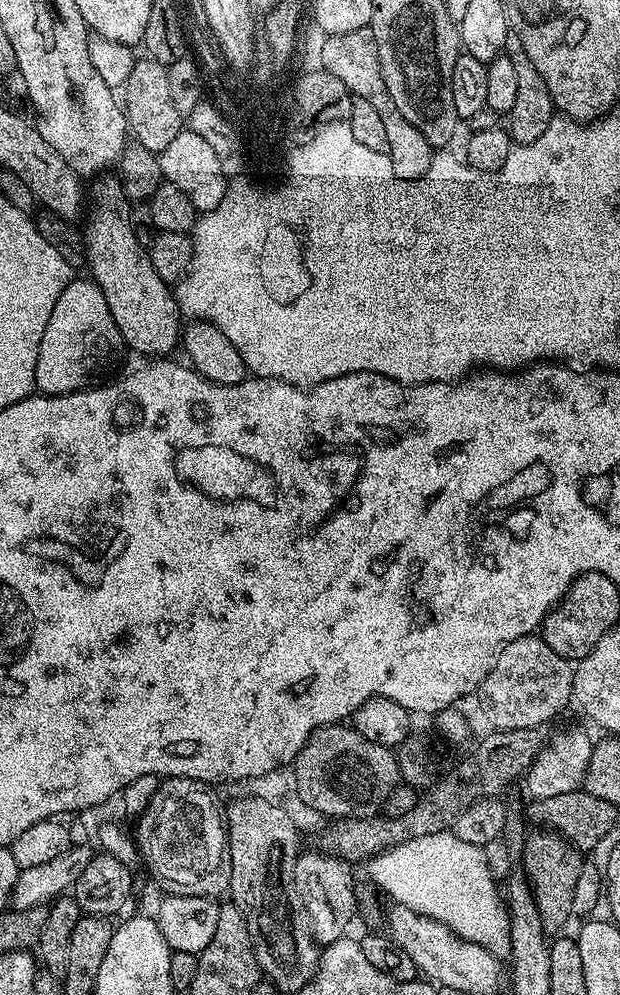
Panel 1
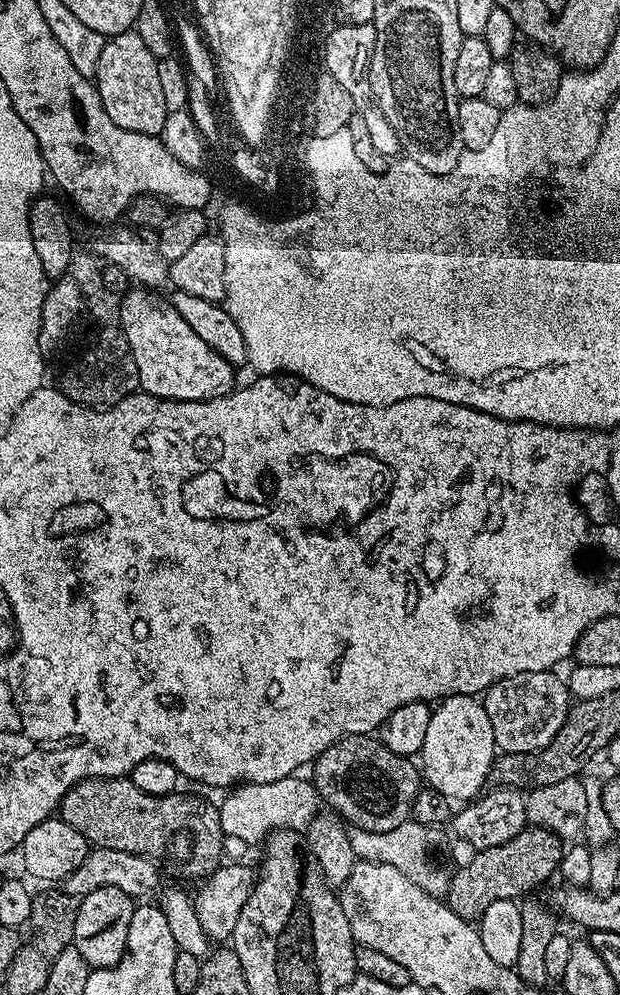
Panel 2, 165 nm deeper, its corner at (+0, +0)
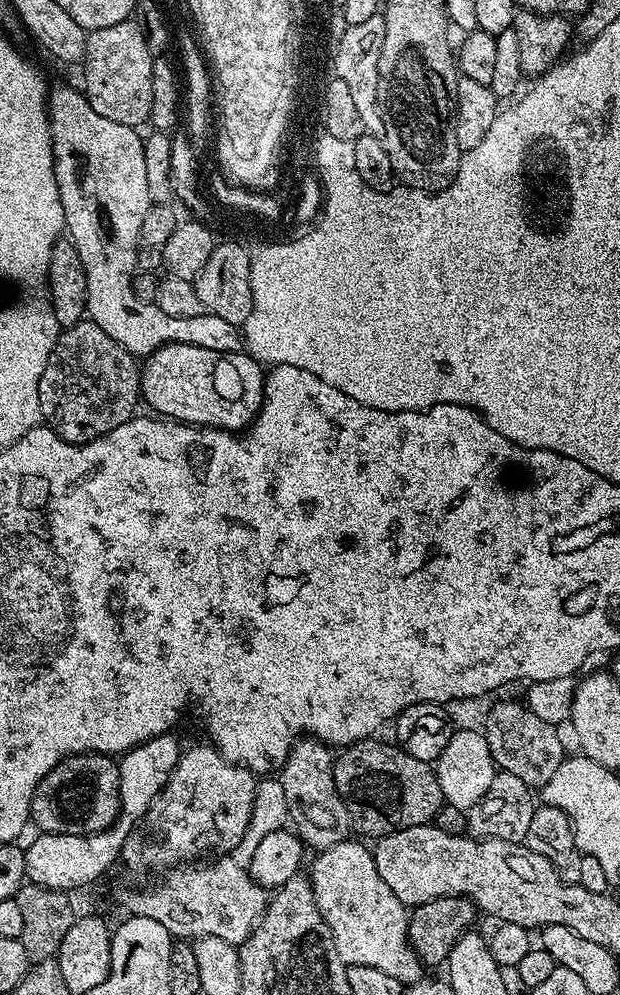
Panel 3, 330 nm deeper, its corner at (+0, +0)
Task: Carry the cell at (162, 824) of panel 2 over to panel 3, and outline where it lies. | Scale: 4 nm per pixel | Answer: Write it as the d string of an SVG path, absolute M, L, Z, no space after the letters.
M81 754L68 756L34 790L32 799L32 814L30 817L33 825L40 827L41 833L52 838L67 838L69 836L92 836L95 832L106 830L116 817L120 815L120 766L108 754Z

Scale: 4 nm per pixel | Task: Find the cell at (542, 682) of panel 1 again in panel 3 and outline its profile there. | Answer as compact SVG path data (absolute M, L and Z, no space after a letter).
M500 700L488 712L482 725L482 733L489 743L490 754L495 767L501 772L514 774L514 778L522 778L529 788L540 790L550 782L559 764L565 760L566 751L560 741L557 725L543 721L531 712L527 703L516 700Z

